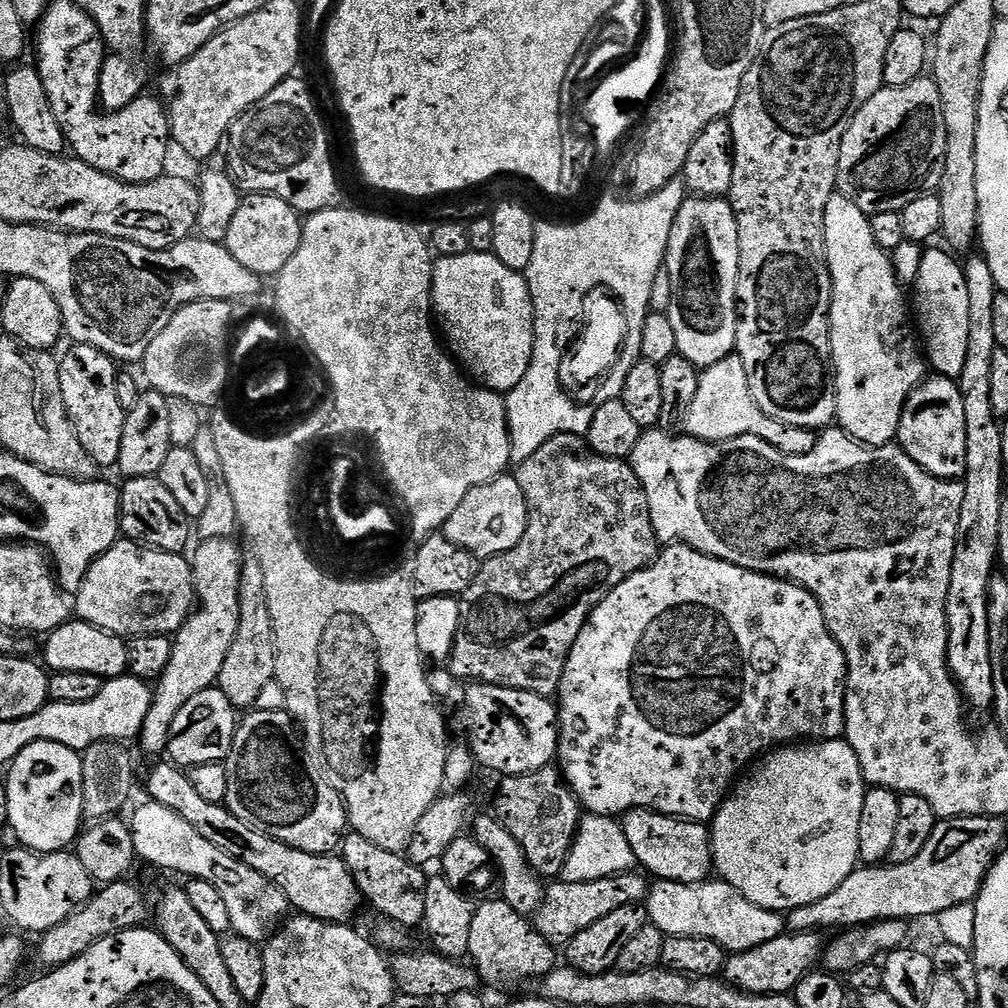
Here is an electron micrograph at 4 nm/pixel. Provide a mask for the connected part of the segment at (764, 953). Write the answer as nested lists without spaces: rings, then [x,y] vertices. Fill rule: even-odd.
[[[793,932],[774,938],[770,942],[762,942],[754,950],[731,953],[725,959],[722,969],[722,979],[725,984],[749,996],[774,996],[788,994],[796,984],[809,972],[813,971],[812,964],[821,959],[822,940],[814,932]]]

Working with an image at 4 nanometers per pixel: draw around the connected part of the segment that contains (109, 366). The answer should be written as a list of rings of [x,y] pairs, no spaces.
[[[73,343],[71,347],[72,349],[58,360],[62,402],[66,406],[66,414],[76,431],[78,442],[94,460],[97,469],[115,469],[120,462],[126,415],[126,408],[120,405],[120,400],[116,397],[117,361],[94,346]]]

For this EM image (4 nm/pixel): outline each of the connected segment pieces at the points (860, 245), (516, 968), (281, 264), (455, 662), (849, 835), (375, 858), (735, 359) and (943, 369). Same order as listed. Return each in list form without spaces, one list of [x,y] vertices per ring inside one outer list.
[[[833,194],[830,202],[826,202],[826,210],[824,211],[824,239],[822,241],[822,255],[828,266],[828,273],[832,279],[832,305],[830,306],[830,314],[828,315],[828,352],[834,354],[836,351],[844,352],[848,348],[848,344],[852,348],[856,348],[856,356],[832,356],[830,360],[830,368],[834,373],[834,384],[836,380],[836,416],[840,419],[839,427],[847,432],[854,440],[860,441],[862,444],[891,444],[896,440],[896,432],[900,425],[900,415],[904,409],[904,403],[908,401],[908,396],[916,389],[917,384],[925,379],[926,369],[925,361],[922,359],[922,352],[916,349],[916,340],[912,337],[912,332],[907,328],[908,316],[910,320],[910,308],[904,305],[904,292],[900,289],[900,284],[896,281],[896,272],[892,269],[892,264],[888,261],[886,253],[880,249],[880,244],[876,241],[876,236],[872,233],[873,221],[865,212],[858,210],[858,206],[854,206],[854,202],[850,202],[850,198],[839,194]]]
[[[503,898],[475,905],[470,922],[468,956],[481,981],[485,985],[493,984],[496,988],[508,988],[523,980],[539,981],[558,964],[557,949],[542,938],[535,927],[517,914]]]
[[[252,194],[241,199],[234,214],[227,236],[226,246],[246,270],[261,278],[275,277],[294,258],[300,248],[301,213],[295,212],[290,205],[277,196]]]
[[[558,433],[519,461],[517,468],[514,475],[528,503],[528,525],[518,546],[479,565],[474,582],[459,597],[460,625],[450,672],[453,677],[464,672],[460,679],[464,682],[497,684],[551,697],[560,686],[556,672],[564,673],[564,661],[589,611],[625,578],[656,559],[658,541],[644,488],[627,459],[599,456],[588,447],[587,439]]]
[[[843,738],[823,742],[808,742],[803,746],[780,746],[769,751],[763,758],[757,759],[739,777],[738,783],[731,789],[730,795],[724,803],[716,809],[716,814],[710,821],[712,863],[719,879],[723,880],[725,884],[734,886],[750,902],[754,902],[771,912],[781,914],[793,912],[798,906],[806,906],[810,902],[818,902],[822,898],[826,898],[826,894],[830,894],[830,890],[834,890],[838,886],[842,886],[842,882],[846,882],[846,878],[856,871],[861,863],[860,819],[862,818],[865,791],[864,773],[860,770],[858,758],[855,751],[848,745],[847,740]]]
[[[349,831],[343,837],[342,843],[338,848],[338,855],[344,861],[344,865],[350,870],[350,874],[356,883],[356,889],[360,892],[361,897],[365,901],[369,900],[378,911],[381,917],[387,918],[391,923],[400,925],[401,929],[408,930],[424,923],[424,891],[429,882],[429,877],[424,876],[425,869],[400,854],[386,854],[382,850],[382,846],[374,846],[374,842],[370,842],[366,838],[362,838],[354,831]]]
[[[733,354],[726,357],[706,368],[699,377],[699,386],[687,405],[689,408],[683,428],[687,435],[716,443],[732,437],[754,436],[788,453],[808,452],[815,446],[817,433],[810,432],[808,428],[793,428],[762,413],[761,408],[753,402],[748,375],[739,356]]]
[[[943,247],[940,248],[930,249],[921,258],[920,265],[916,268],[914,316],[915,319],[916,316],[920,319],[920,328],[924,331],[925,338],[928,339],[927,363],[931,367],[933,364],[936,367],[933,369],[939,375],[949,376],[950,379],[959,381],[968,357],[966,323],[970,310],[969,291],[961,261],[951,251],[945,250]]]

